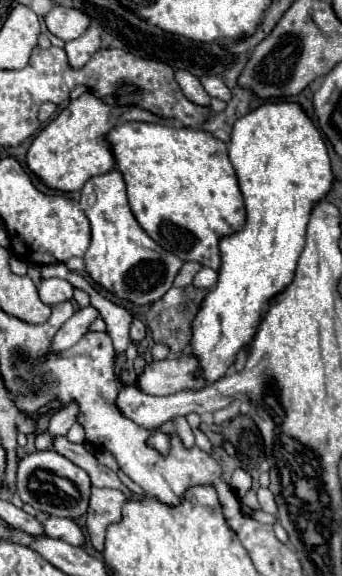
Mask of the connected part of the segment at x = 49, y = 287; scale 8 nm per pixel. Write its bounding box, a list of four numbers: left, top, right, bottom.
[39,279,73,305]

